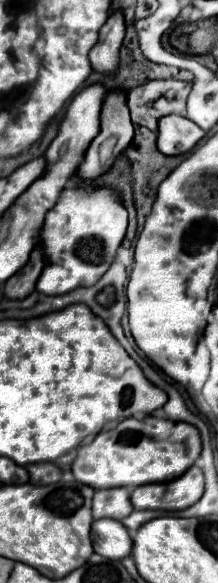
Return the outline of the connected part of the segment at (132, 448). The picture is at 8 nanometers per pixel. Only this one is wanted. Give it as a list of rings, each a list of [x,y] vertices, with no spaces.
[[[126,418],[116,428],[100,432],[92,444],[78,450],[78,458],[72,462],[72,474],[76,480],[88,486],[131,487],[150,482],[172,482],[194,466],[202,452],[200,432],[186,422],[170,420],[136,420]]]

